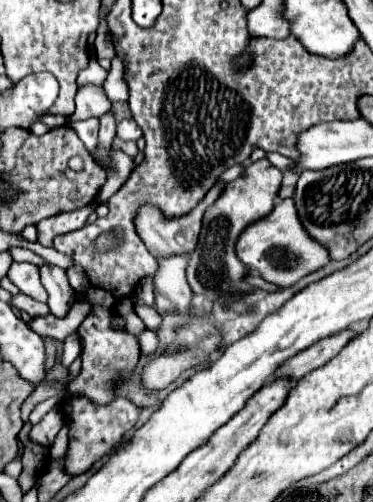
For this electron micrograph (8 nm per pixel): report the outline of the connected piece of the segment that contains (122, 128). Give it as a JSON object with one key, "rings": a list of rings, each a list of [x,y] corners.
{"rings":[[[122,120],[118,124],[118,134],[116,136],[120,136],[122,140],[134,140],[136,142],[142,136],[142,130],[138,128],[138,124],[134,120]]]}

